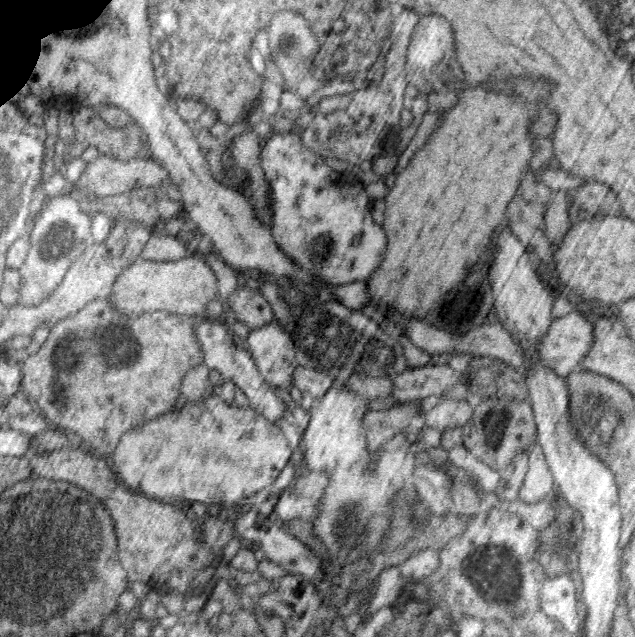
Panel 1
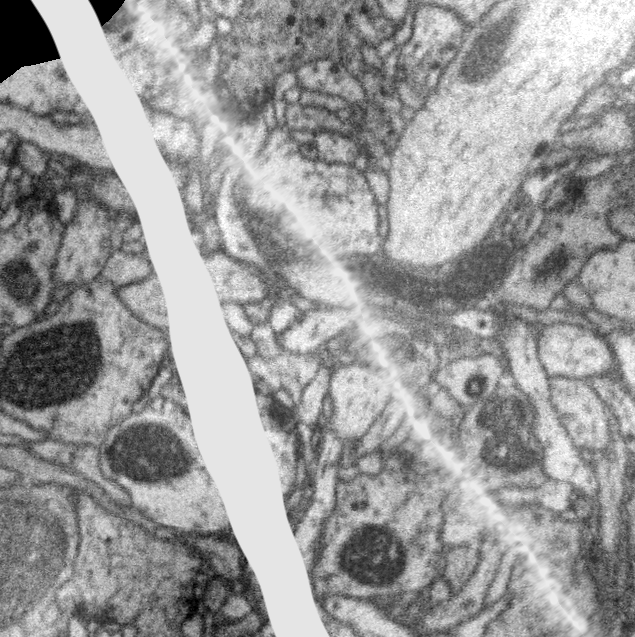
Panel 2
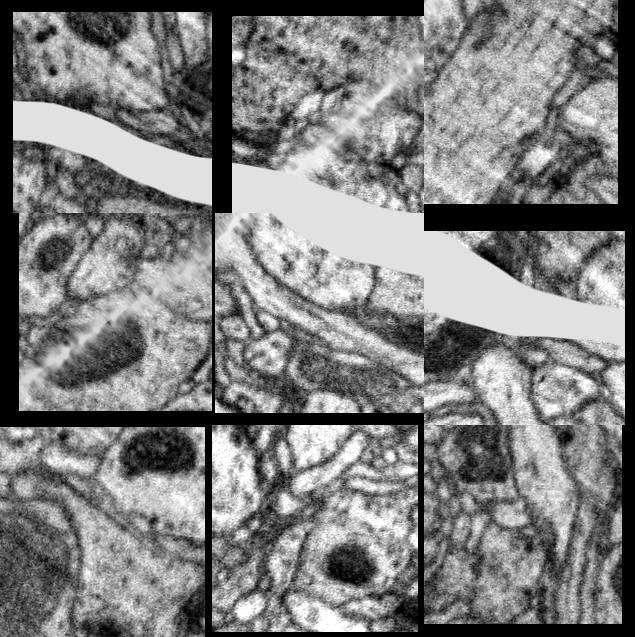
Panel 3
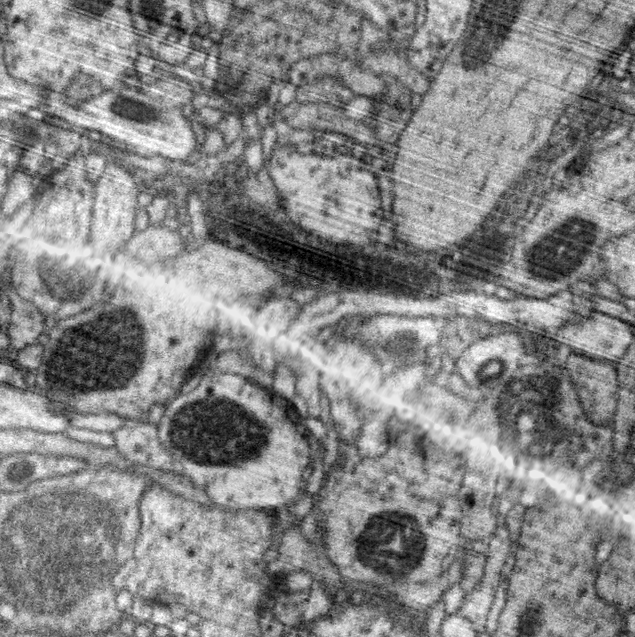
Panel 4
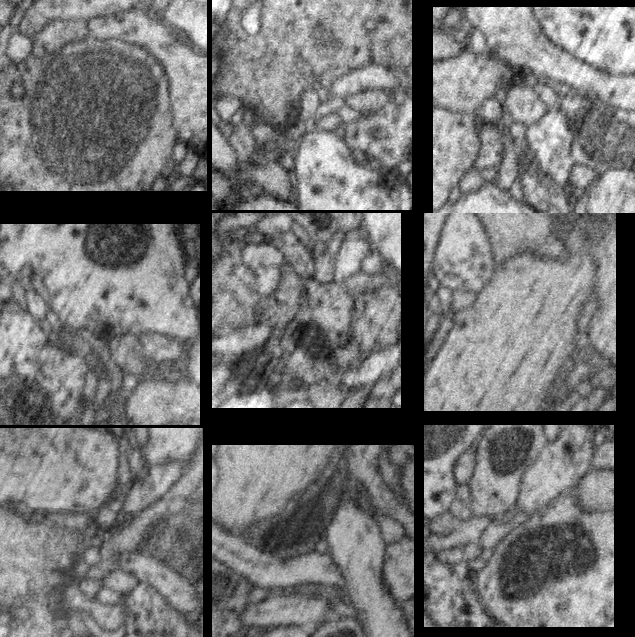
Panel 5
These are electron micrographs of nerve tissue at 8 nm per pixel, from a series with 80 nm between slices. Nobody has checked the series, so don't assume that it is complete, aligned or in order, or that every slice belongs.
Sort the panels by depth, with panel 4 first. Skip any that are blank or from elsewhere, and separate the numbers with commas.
4, 2, 3, 5, 1

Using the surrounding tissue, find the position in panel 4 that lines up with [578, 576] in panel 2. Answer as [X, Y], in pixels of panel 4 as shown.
[593, 577]

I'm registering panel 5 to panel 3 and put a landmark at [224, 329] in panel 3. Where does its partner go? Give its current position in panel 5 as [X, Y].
[511, 108]

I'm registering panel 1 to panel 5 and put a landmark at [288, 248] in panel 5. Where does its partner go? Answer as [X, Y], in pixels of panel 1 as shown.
[467, 478]

